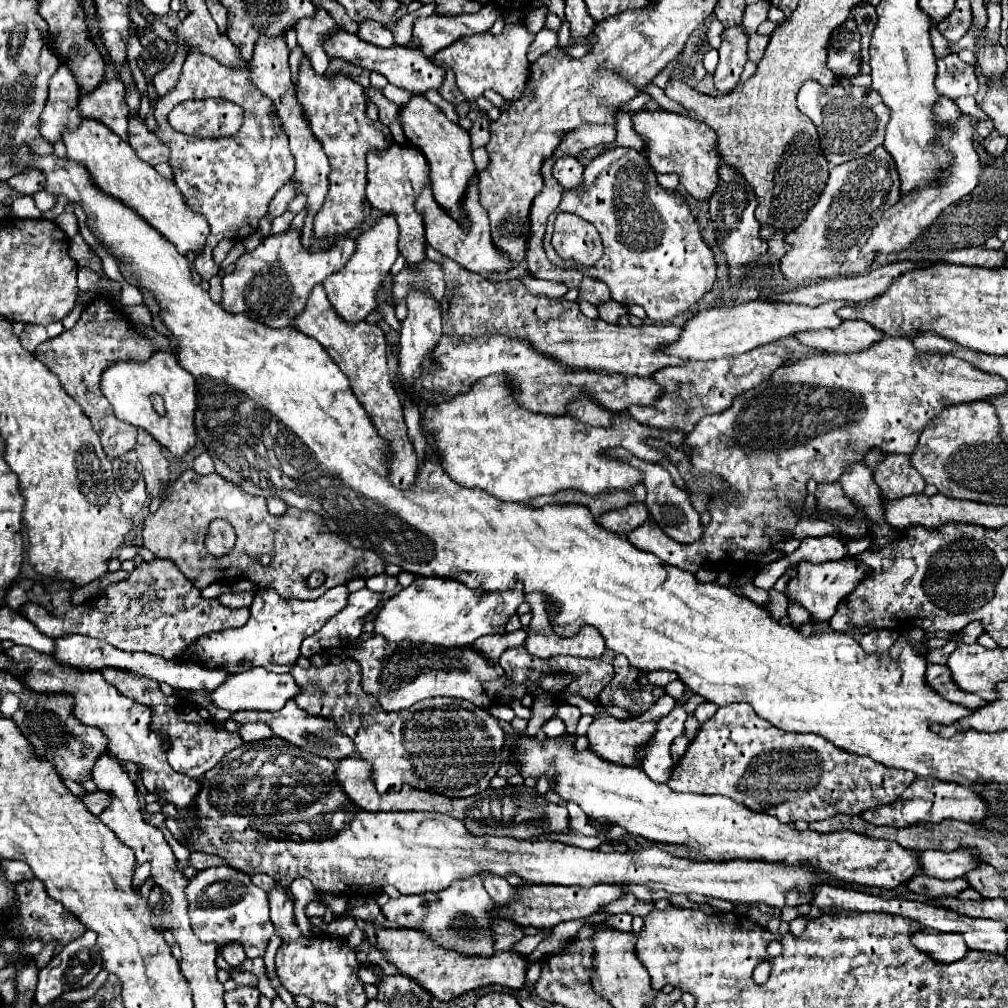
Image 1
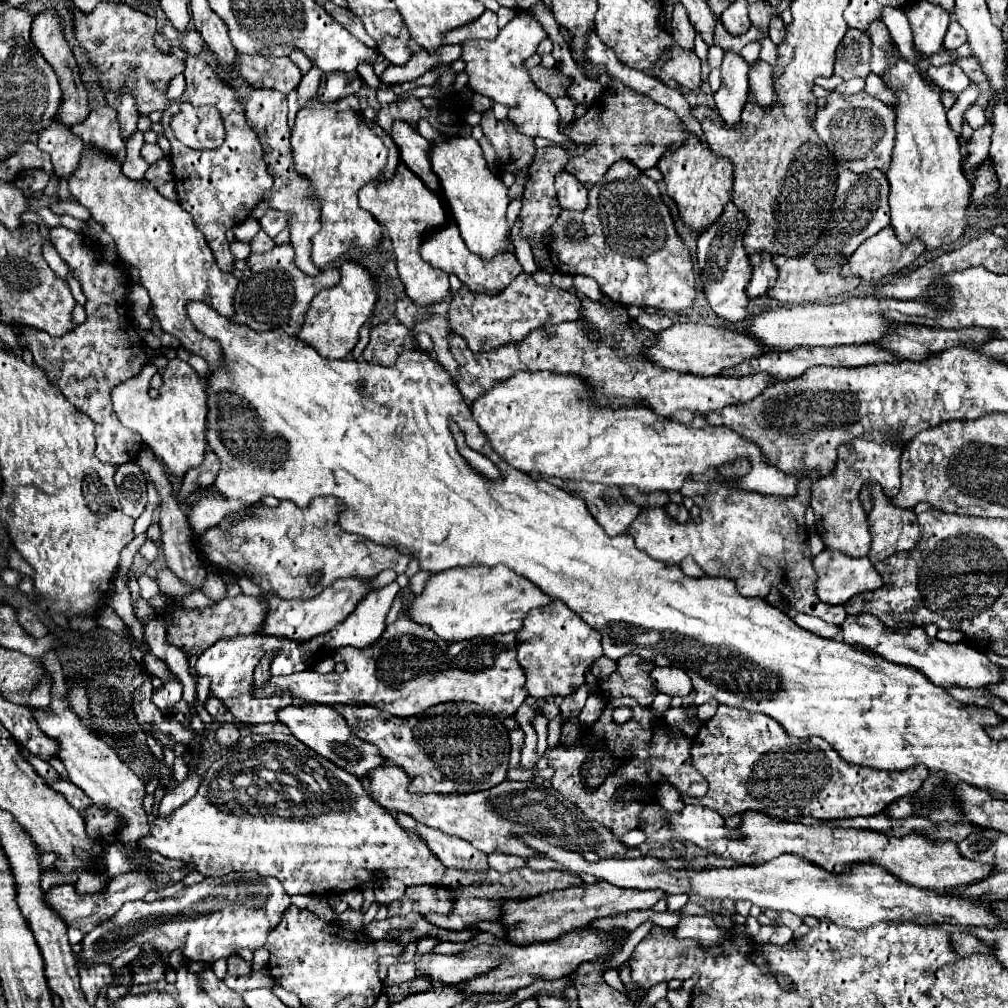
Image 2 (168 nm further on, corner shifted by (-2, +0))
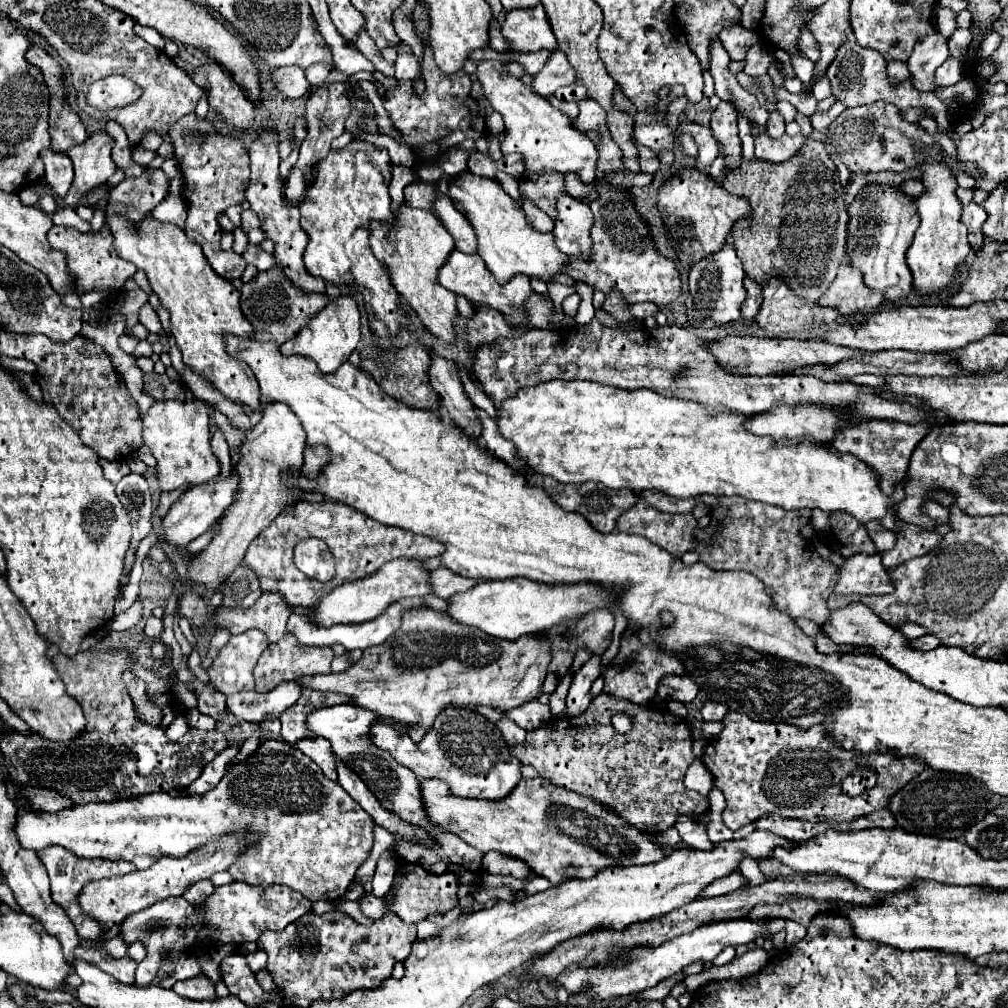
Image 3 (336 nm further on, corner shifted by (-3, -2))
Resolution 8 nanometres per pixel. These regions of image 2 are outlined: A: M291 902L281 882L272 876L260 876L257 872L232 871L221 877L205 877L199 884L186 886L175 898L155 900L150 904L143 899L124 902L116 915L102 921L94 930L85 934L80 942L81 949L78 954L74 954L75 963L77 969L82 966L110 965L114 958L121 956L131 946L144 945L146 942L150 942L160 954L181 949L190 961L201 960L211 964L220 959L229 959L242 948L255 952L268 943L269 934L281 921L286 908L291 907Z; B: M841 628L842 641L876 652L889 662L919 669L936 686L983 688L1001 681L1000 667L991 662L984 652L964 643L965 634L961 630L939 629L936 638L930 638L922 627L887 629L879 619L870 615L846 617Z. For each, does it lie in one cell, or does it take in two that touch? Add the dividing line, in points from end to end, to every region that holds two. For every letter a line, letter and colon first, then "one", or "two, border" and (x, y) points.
A: one
B: two, border (936, 638), (948, 642), (963, 642)

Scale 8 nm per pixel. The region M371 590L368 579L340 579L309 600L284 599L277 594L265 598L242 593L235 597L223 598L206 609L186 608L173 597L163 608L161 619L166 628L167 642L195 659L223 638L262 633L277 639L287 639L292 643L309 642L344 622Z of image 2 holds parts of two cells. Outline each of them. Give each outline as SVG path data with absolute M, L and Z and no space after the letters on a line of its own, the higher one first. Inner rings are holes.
M340 579L330 584L321 594L309 600L284 599L275 596L260 596L266 603L266 615L261 633L275 636L277 639L287 639L292 643L305 643L326 634L337 624L344 622L355 610L357 604L372 590L368 579Z
M238 594L235 597L226 597L206 609L186 608L171 598L167 606L163 608L161 619L166 628L166 639L189 654L191 659L205 652L217 641L223 638L235 638L237 636L248 636L261 633L262 625L266 615L266 603L261 597Z

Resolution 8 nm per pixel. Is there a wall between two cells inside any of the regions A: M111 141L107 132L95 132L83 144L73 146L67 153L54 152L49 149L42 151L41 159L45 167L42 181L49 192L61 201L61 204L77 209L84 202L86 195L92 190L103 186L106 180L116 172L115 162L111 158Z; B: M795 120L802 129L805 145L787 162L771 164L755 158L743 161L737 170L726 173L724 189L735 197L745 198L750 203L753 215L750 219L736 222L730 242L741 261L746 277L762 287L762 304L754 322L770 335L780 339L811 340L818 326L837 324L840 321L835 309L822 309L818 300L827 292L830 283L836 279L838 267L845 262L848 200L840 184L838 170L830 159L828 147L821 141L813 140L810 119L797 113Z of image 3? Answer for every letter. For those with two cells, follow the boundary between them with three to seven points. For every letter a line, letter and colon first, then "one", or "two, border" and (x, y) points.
A: two, border (67, 153), (66, 156), (72, 164), (73, 176), (69, 189), (61, 201)
B: two, border (763, 287), (771, 278), (779, 277), (797, 297), (816, 303)

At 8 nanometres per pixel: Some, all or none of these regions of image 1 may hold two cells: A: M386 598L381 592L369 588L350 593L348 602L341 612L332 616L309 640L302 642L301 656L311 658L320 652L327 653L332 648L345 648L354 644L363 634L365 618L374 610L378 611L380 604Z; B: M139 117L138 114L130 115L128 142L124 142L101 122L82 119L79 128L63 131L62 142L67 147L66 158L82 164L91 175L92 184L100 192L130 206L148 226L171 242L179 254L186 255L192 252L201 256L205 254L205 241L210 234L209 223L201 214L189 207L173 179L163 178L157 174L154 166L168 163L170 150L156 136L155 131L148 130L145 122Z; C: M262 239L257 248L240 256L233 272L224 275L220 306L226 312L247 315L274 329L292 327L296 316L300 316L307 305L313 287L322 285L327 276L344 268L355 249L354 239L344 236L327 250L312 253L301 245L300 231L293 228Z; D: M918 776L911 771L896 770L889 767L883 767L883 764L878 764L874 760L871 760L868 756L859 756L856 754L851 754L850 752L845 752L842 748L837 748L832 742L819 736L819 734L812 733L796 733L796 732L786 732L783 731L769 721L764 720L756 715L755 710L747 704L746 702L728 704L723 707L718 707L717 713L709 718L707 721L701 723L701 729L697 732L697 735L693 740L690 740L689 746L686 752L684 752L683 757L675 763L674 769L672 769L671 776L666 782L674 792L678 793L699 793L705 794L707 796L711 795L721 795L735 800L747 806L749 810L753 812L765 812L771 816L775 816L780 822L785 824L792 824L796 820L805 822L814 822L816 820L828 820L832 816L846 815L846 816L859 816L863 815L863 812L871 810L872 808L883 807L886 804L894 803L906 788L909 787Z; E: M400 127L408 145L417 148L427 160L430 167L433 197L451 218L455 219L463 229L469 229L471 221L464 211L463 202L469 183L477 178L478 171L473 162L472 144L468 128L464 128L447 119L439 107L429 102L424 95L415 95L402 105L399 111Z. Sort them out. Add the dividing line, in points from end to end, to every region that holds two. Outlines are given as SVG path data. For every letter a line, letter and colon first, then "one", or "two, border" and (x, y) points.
A: one
B: two, border (128, 142), (128, 145), (136, 155), (153, 167)
C: one
D: one
E: one

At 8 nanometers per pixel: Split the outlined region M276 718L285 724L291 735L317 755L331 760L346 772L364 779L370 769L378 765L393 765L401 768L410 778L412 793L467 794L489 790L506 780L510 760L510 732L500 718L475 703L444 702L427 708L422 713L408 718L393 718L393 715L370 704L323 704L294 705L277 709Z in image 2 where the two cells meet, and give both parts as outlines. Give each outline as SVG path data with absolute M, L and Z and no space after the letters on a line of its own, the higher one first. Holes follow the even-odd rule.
M444 702L401 720L370 704L335 704L332 707L345 718L354 736L378 749L379 755L385 760L384 765L398 766L405 771L410 778L409 790L412 793L467 794L489 790L506 780L510 732L494 713L475 703Z
M323 704L294 705L277 709L276 718L279 723L285 724L291 731L291 735L297 738L305 747L313 749L317 755L326 760L331 760L346 772L353 773L358 779L364 779L370 769L384 765L385 760L379 755L379 751L370 742L364 742L361 738L354 736L350 731L345 718L335 711L332 706Z

